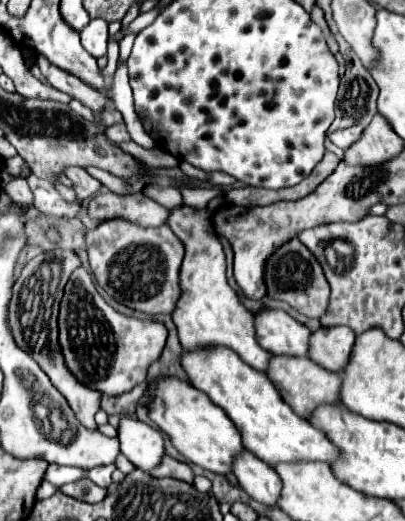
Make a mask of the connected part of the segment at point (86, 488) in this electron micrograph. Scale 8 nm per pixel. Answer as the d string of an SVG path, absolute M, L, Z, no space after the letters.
M82 478L82 480L72 482L72 484L64 484L64 486L60 486L60 492L68 494L68 496L74 496L76 500L90 502L90 504L96 504L96 502L100 502L106 496L106 490L96 486L88 478Z

